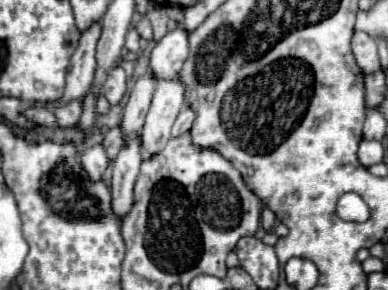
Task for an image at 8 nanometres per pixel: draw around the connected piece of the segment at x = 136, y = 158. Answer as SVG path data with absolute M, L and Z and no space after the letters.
M127 140L113 162L113 180L111 180L111 208L117 220L123 220L123 216L133 206L133 186L139 174L139 166L143 162L141 152L141 140Z

